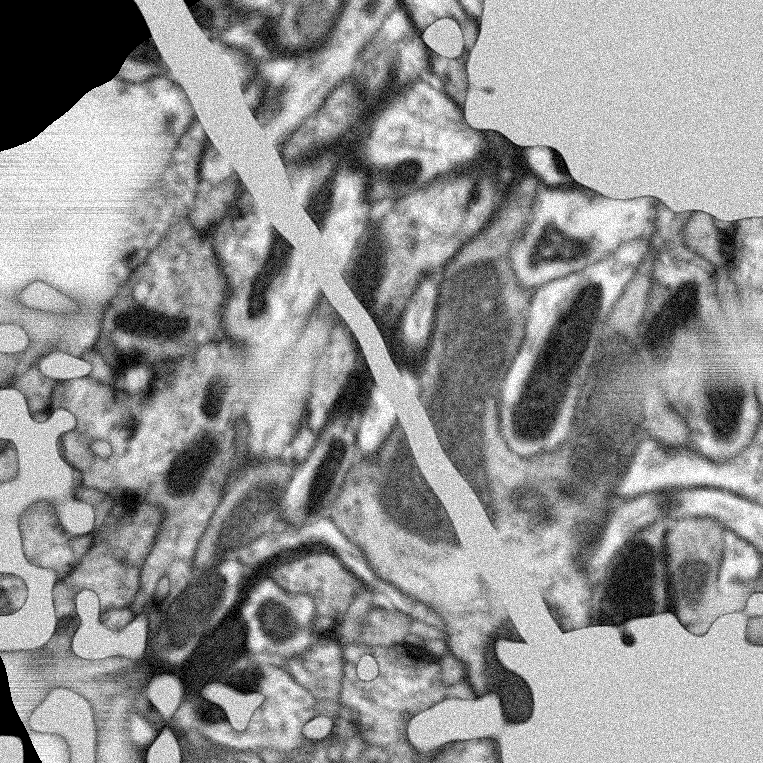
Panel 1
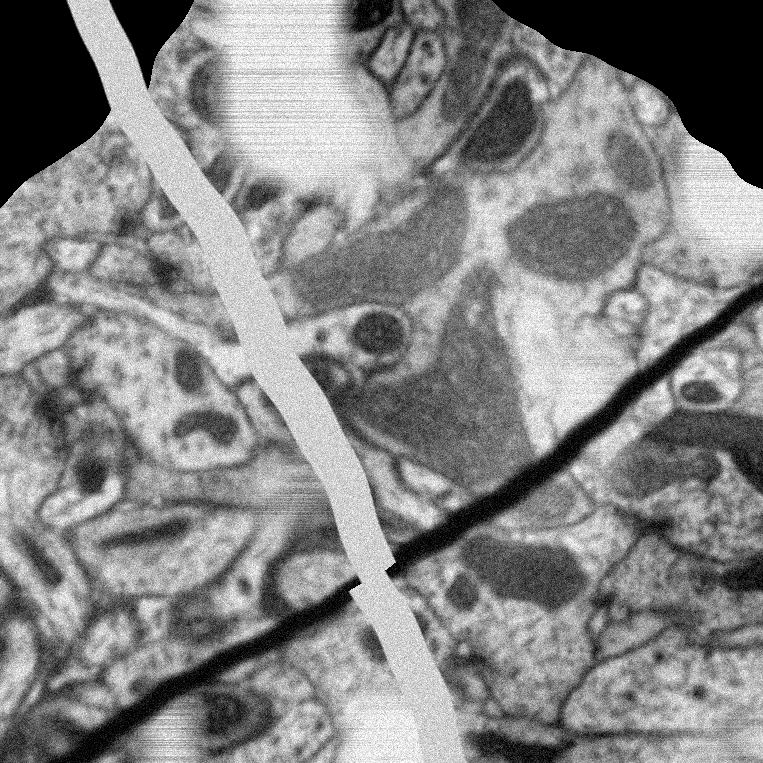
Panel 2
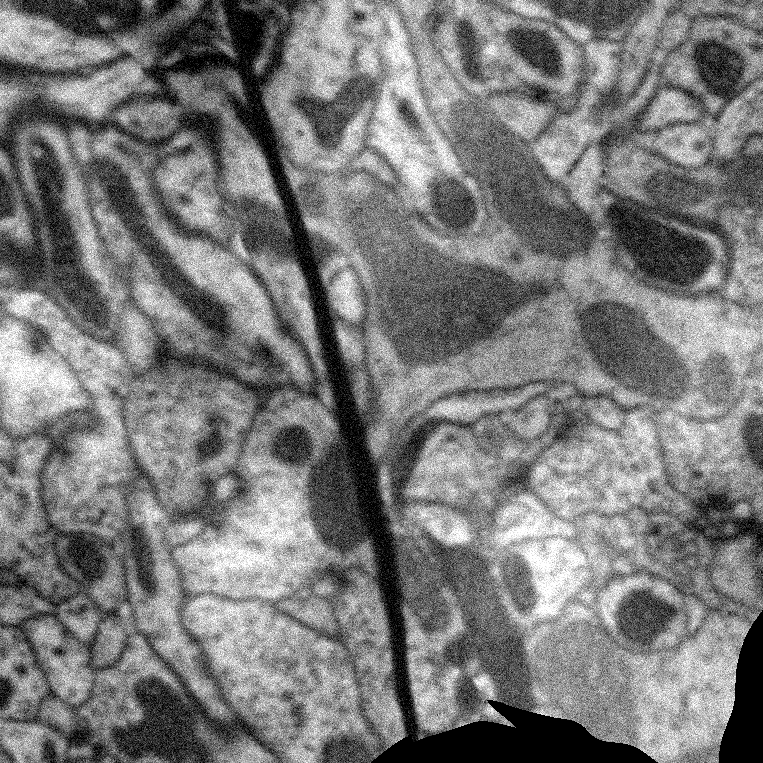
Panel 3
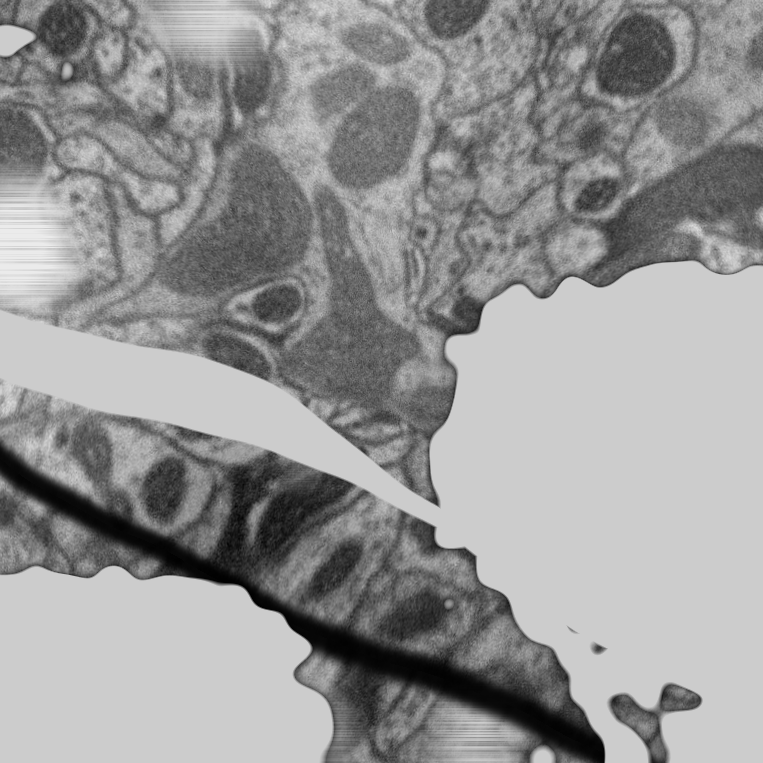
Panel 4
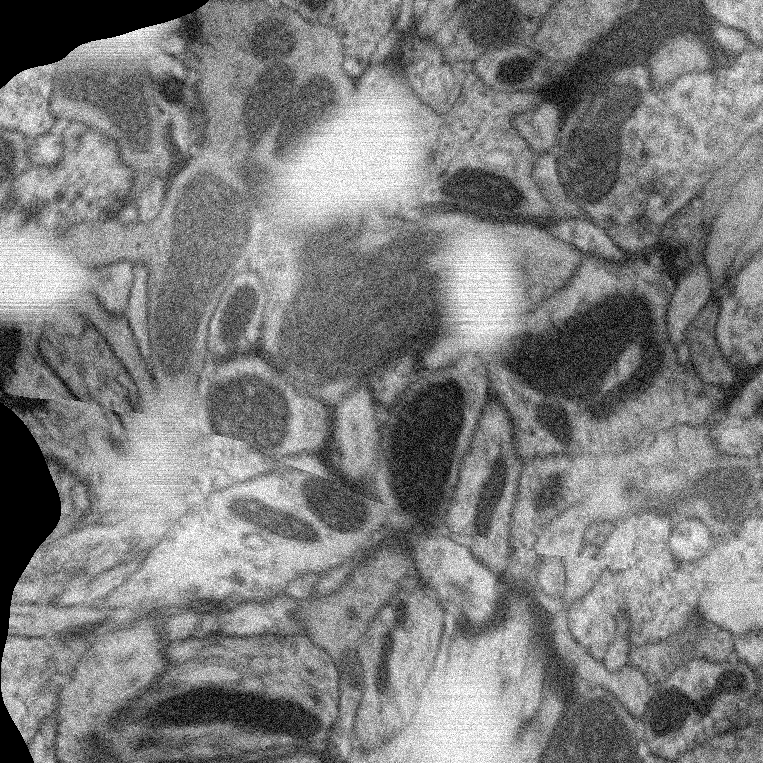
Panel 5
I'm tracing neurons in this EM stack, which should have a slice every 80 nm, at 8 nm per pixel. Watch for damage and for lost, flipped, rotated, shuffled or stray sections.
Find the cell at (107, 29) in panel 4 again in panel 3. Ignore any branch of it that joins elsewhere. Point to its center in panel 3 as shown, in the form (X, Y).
(669, 107)

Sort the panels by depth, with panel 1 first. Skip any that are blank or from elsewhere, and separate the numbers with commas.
1, 3, 2, 4, 5

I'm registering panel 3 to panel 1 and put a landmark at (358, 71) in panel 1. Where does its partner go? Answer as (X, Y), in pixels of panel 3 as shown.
(99, 226)

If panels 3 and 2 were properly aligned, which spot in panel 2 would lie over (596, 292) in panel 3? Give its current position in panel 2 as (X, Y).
(505, 230)

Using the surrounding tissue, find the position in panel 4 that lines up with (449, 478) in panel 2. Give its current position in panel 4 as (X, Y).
(349, 392)

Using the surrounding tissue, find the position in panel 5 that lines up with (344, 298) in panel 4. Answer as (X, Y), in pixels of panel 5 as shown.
(308, 255)

